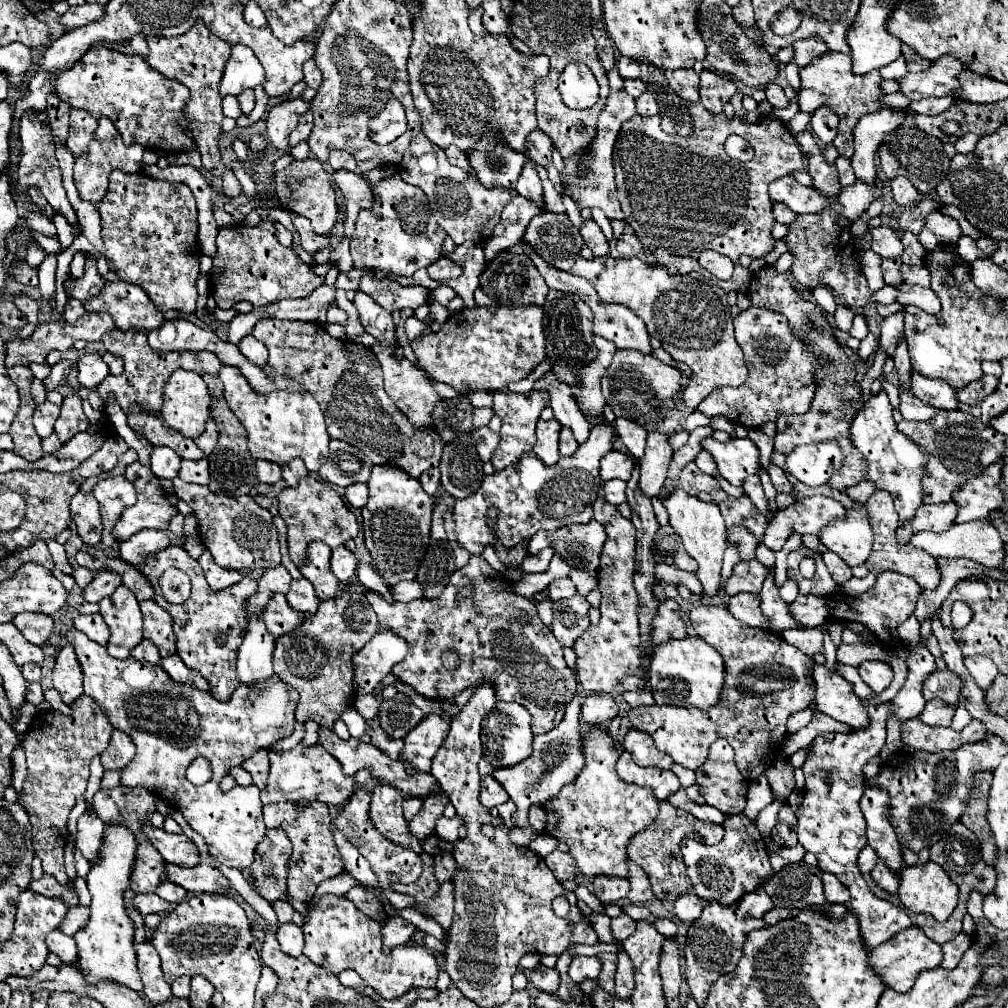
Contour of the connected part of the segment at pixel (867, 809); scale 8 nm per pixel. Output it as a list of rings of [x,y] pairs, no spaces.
[[[865,789],[861,797],[861,811],[867,819],[867,839],[869,847],[877,851],[877,857],[899,877],[905,863],[901,857],[899,841],[895,839],[895,831],[891,831],[889,815],[887,815],[887,793],[879,789]]]

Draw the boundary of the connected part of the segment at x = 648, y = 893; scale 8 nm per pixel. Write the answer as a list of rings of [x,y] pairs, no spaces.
[[[627,863],[627,867],[629,867],[627,879],[631,883],[631,891],[629,891],[627,899],[631,903],[647,903],[649,899],[653,899],[653,891],[651,891],[651,885],[649,885],[645,871],[635,863]]]

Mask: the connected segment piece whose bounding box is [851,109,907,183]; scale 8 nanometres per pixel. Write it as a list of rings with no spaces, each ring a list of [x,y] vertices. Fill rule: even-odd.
[[[881,109],[863,117],[855,127],[855,153],[851,157],[857,179],[871,183],[875,179],[875,147],[879,147],[883,135],[899,127],[907,117],[907,111]]]

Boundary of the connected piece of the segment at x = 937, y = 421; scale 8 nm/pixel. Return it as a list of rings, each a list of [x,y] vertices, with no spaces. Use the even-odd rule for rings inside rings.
[[[939,411],[931,421],[901,421],[897,427],[927,455],[921,479],[923,503],[947,503],[959,485],[963,485],[967,479],[979,477],[989,465],[997,463],[1005,449],[1003,435],[991,431],[991,427],[985,427],[981,419],[965,411]]]

